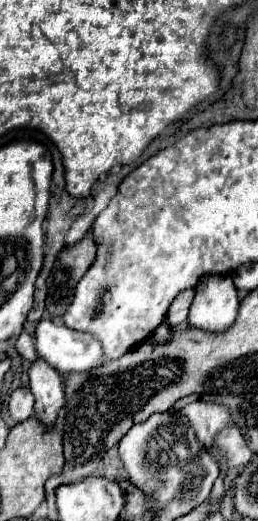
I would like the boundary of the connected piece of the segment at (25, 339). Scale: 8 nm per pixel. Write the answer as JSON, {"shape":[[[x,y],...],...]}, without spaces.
{"shape":[[[23,331],[21,335],[19,335],[19,341],[17,341],[17,353],[23,357],[23,359],[27,359],[27,361],[35,361],[35,343],[33,343],[33,337],[27,333],[27,331]]]}

